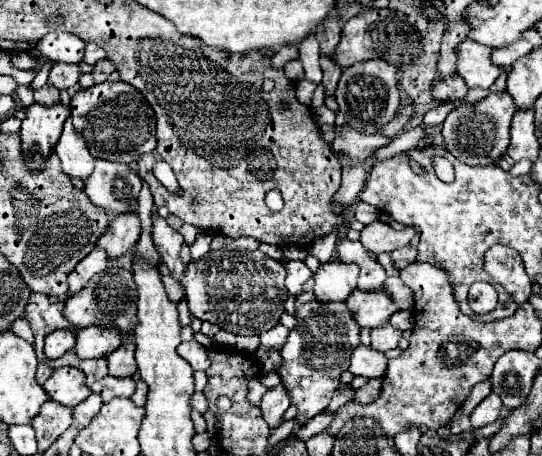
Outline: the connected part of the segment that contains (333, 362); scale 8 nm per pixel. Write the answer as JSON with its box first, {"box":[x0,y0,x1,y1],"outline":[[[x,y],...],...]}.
{"box":[278,279,360,423],"outline":[[[312,279],[306,281],[304,291],[296,297],[296,319],[300,325],[290,331],[284,347],[280,349],[284,363],[278,373],[288,389],[290,401],[298,407],[296,419],[302,423],[310,421],[330,405],[330,399],[340,383],[340,375],[348,369],[348,359],[356,343],[360,343],[360,327],[344,303],[328,303],[328,307],[320,307],[320,303],[316,303]]]}

